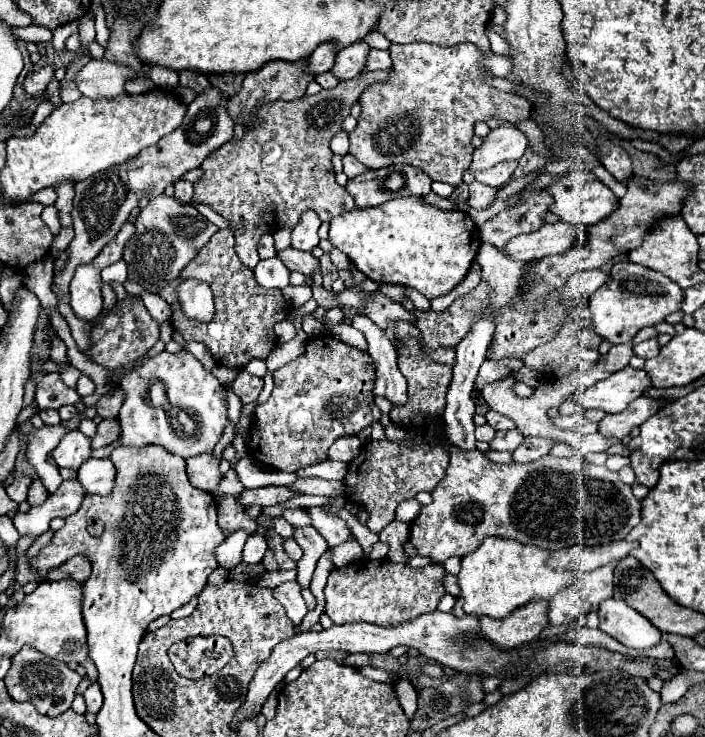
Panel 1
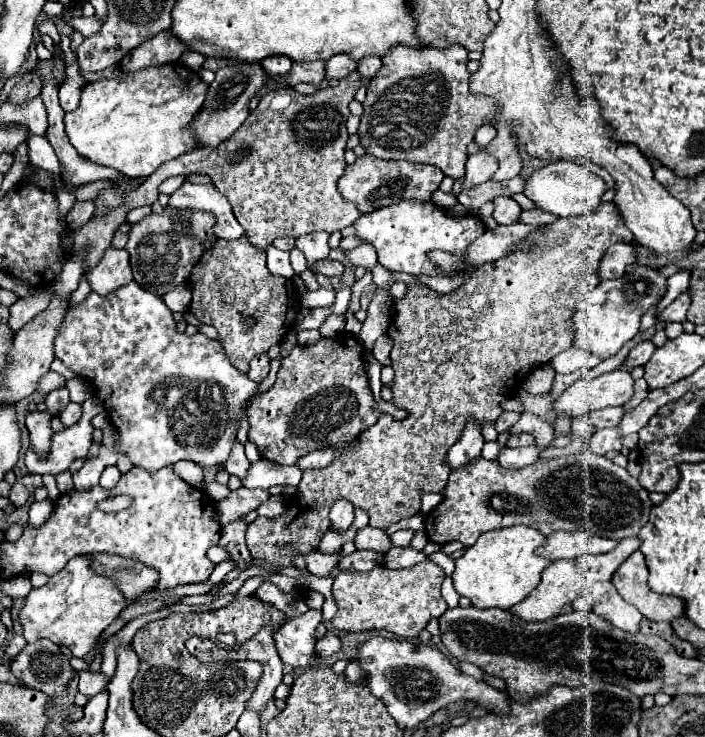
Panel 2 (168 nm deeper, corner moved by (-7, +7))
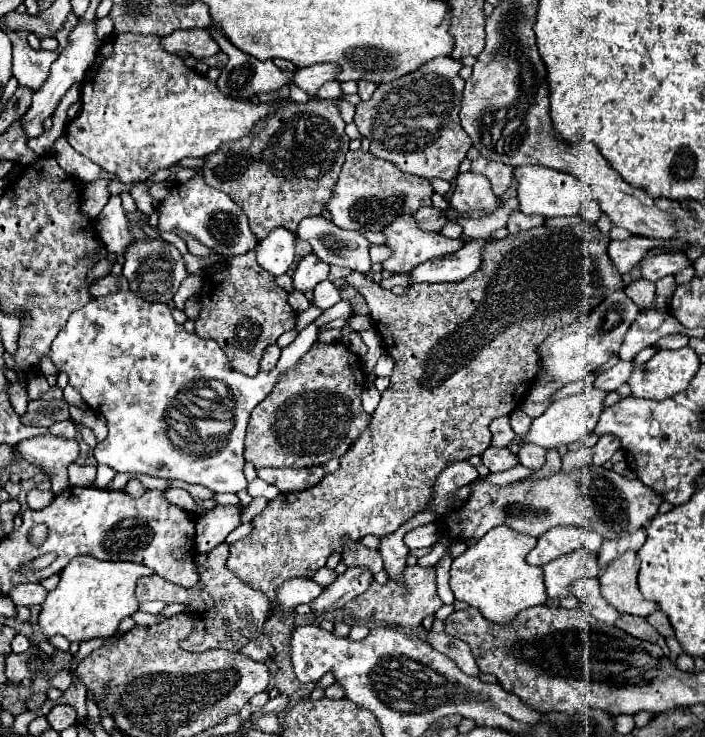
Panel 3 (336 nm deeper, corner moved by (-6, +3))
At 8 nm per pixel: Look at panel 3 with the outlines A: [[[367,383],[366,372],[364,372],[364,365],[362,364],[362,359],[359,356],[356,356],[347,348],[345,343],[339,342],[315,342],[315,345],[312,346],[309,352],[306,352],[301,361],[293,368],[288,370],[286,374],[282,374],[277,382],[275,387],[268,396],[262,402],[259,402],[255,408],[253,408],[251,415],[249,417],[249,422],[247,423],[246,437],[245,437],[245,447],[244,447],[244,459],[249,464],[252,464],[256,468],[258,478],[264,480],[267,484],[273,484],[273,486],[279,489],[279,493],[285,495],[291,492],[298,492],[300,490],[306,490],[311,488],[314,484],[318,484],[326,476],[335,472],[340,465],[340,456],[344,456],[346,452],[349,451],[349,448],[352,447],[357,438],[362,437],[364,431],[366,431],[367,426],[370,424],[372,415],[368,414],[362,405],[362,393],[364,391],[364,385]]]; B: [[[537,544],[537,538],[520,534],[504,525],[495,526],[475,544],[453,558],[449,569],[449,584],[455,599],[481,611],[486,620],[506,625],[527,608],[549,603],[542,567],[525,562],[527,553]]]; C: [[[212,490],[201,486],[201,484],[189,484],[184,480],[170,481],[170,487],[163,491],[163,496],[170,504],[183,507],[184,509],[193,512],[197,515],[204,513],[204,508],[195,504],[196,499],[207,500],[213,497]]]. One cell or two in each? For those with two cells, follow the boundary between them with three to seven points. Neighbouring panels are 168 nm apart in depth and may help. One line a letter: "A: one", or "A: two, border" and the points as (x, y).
A: two, border (339, 459), (331, 458), (322, 464), (309, 467), (266, 466), (256, 469)
B: one
C: two, border (170, 487), (184, 489), (193, 499)

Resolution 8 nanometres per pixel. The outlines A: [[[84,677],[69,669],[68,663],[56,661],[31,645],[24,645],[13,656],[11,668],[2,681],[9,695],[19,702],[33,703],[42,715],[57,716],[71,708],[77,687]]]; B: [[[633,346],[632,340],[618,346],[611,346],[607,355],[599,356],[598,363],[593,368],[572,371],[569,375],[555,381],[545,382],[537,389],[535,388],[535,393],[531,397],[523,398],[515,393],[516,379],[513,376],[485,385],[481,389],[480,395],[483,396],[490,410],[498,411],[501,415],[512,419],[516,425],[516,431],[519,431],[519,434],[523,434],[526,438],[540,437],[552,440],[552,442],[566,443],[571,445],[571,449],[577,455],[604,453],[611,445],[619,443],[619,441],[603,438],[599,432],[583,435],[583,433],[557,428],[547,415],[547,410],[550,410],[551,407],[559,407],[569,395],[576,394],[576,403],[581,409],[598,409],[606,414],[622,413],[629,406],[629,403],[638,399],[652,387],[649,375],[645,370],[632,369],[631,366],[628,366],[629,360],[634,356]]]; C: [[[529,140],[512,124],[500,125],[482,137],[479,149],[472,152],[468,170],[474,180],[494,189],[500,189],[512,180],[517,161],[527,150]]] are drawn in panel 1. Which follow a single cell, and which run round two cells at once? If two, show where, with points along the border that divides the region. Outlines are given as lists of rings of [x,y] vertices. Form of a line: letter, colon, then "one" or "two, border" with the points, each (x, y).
A: one
B: two, border (627, 366), (617, 371), (612, 371), (605, 378), (594, 382), (576, 394)
C: two, border (516, 162), (514, 160), (498, 162), (489, 169), (478, 170), (474, 174)

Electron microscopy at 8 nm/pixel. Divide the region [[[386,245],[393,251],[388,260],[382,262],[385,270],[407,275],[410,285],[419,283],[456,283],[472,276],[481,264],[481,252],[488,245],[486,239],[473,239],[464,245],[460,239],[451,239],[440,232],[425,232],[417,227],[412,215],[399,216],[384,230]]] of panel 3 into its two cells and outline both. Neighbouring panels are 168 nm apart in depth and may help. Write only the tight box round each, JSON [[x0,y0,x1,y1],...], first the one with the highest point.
[[382,215,463,274],[406,239,486,285]]

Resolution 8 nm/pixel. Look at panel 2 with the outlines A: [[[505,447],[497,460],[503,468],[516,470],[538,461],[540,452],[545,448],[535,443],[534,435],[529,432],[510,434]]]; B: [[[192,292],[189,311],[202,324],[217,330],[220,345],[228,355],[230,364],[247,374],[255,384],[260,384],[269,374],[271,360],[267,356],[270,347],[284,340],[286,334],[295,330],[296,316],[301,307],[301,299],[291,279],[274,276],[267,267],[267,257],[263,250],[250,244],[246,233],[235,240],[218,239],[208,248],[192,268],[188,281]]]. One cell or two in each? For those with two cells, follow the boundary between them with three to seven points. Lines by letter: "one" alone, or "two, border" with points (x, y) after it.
A: two, border (535, 443), (520, 447), (505, 447)
B: two, border (266, 353), (258, 353), (249, 362), (247, 373)

